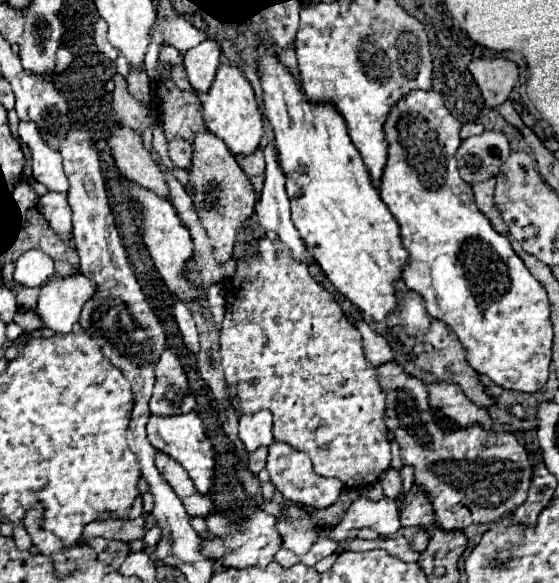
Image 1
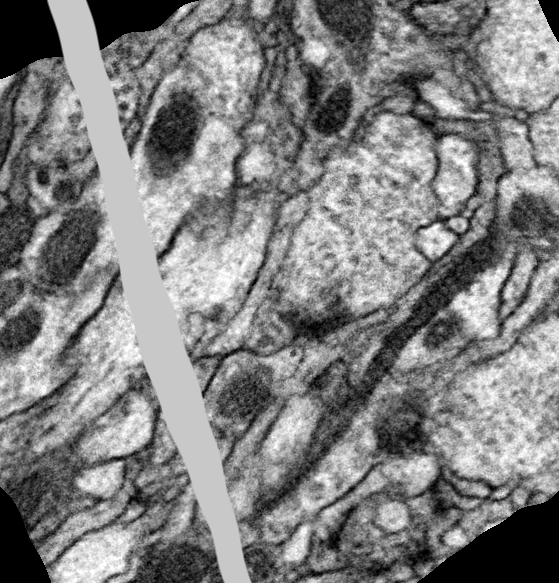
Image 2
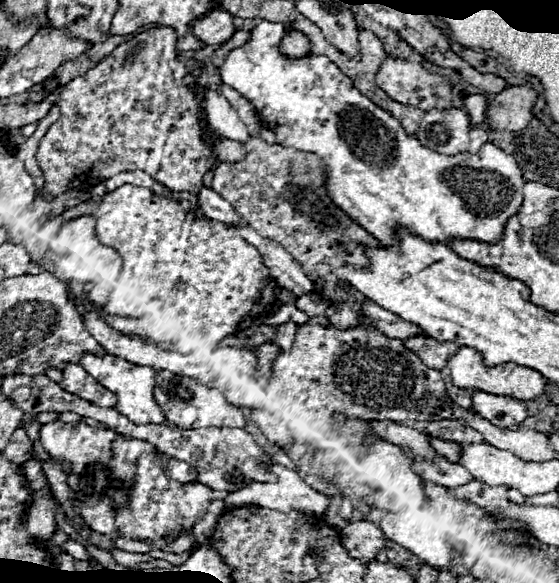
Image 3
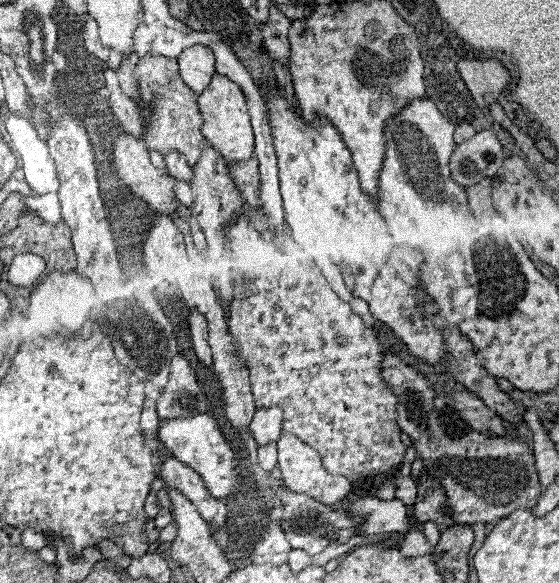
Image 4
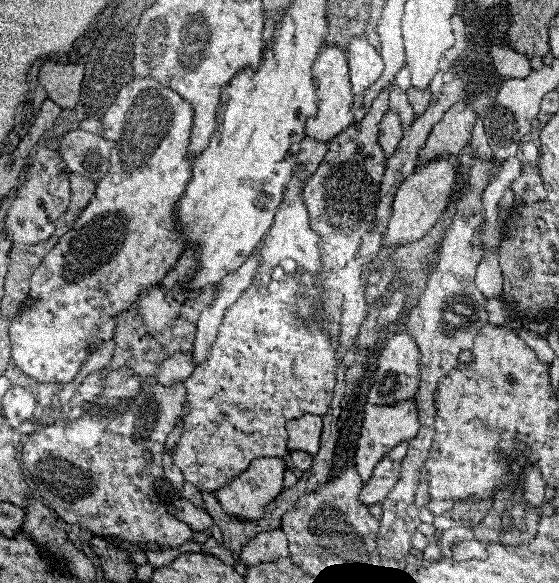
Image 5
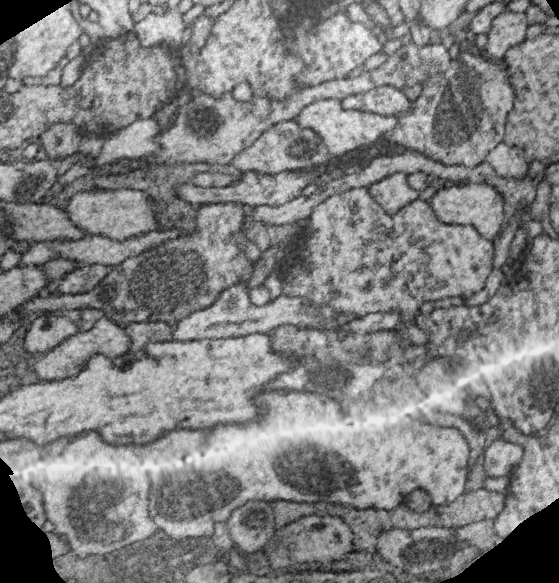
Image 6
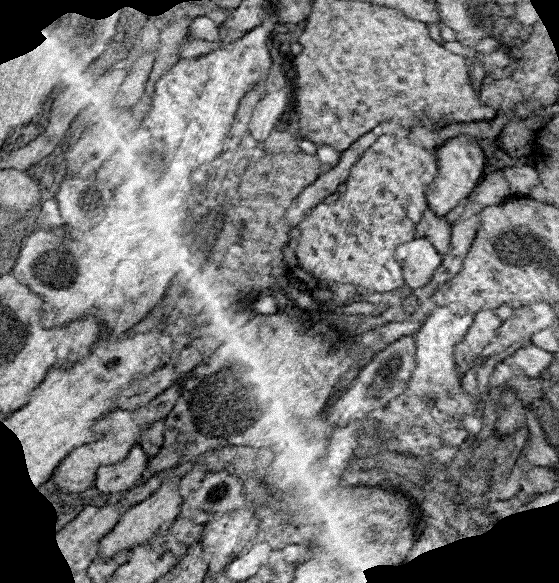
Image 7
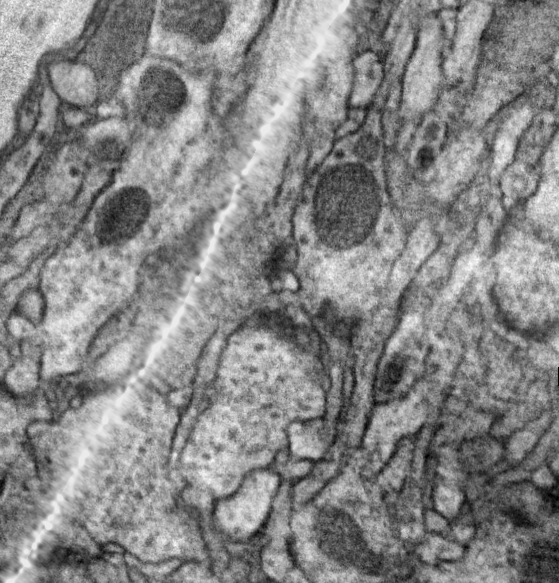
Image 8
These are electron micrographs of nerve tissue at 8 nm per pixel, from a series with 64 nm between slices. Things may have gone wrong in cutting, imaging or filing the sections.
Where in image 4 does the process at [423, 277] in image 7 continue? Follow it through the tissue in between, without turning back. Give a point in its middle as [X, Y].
[267, 426]

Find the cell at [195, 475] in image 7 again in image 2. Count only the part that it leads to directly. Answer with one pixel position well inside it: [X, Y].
[156, 511]

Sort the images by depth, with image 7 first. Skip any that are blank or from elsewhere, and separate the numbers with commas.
7, 8, 3, 6, 5, 2, 1, 4

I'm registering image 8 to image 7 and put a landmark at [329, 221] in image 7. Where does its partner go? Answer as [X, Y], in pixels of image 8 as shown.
[238, 373]

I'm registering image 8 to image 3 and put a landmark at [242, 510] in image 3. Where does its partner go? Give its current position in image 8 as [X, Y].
[500, 304]

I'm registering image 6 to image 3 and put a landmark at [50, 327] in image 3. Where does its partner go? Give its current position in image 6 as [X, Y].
[435, 124]

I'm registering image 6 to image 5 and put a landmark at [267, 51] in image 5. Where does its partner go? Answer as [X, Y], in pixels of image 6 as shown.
[87, 426]

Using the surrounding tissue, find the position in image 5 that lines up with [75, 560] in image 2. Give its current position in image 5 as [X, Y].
[420, 6]

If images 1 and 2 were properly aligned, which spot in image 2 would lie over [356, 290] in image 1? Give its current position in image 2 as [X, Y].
[266, 218]

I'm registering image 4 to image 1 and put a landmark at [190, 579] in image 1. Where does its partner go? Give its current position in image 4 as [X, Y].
[199, 577]

